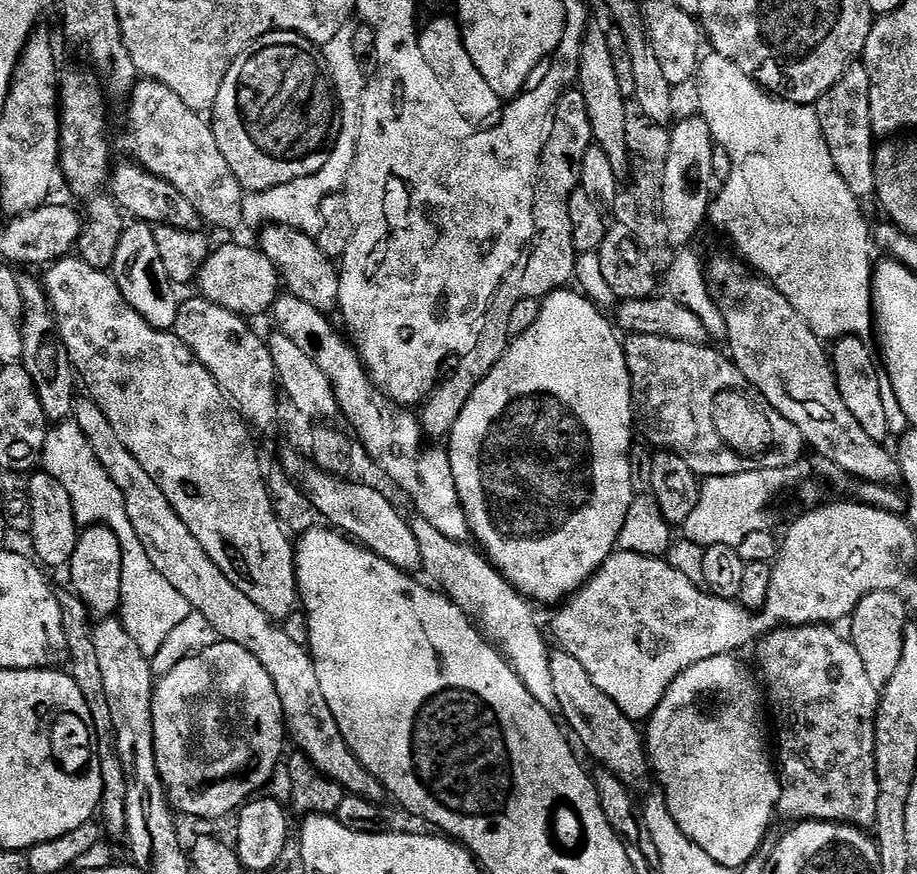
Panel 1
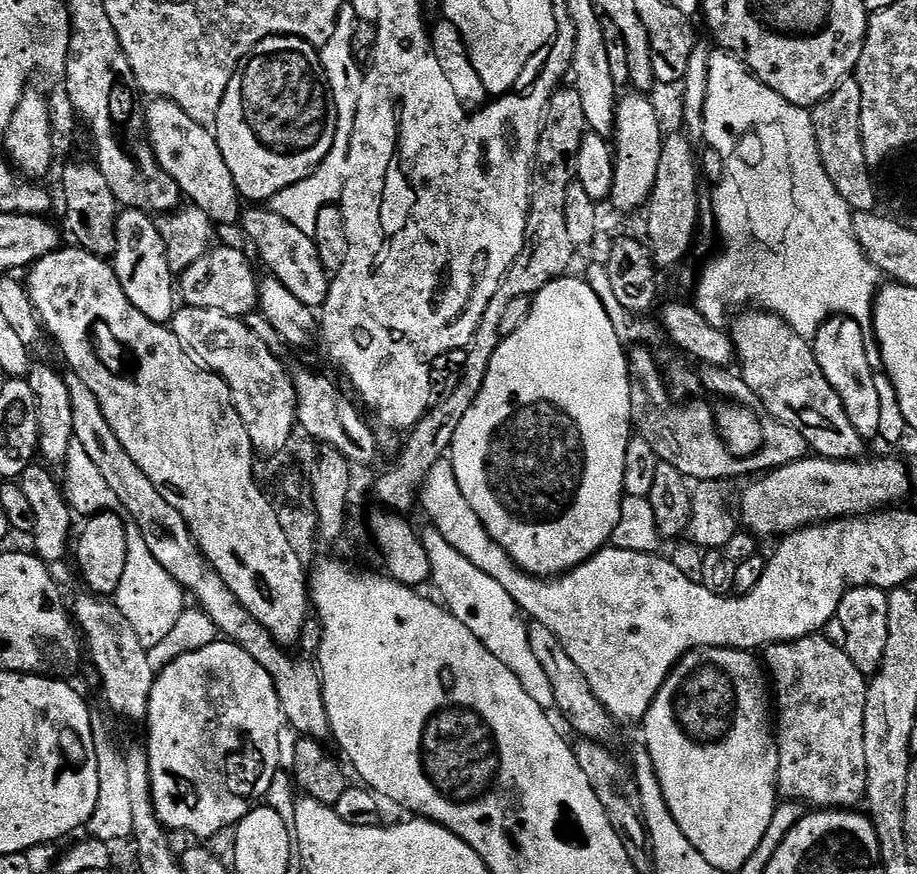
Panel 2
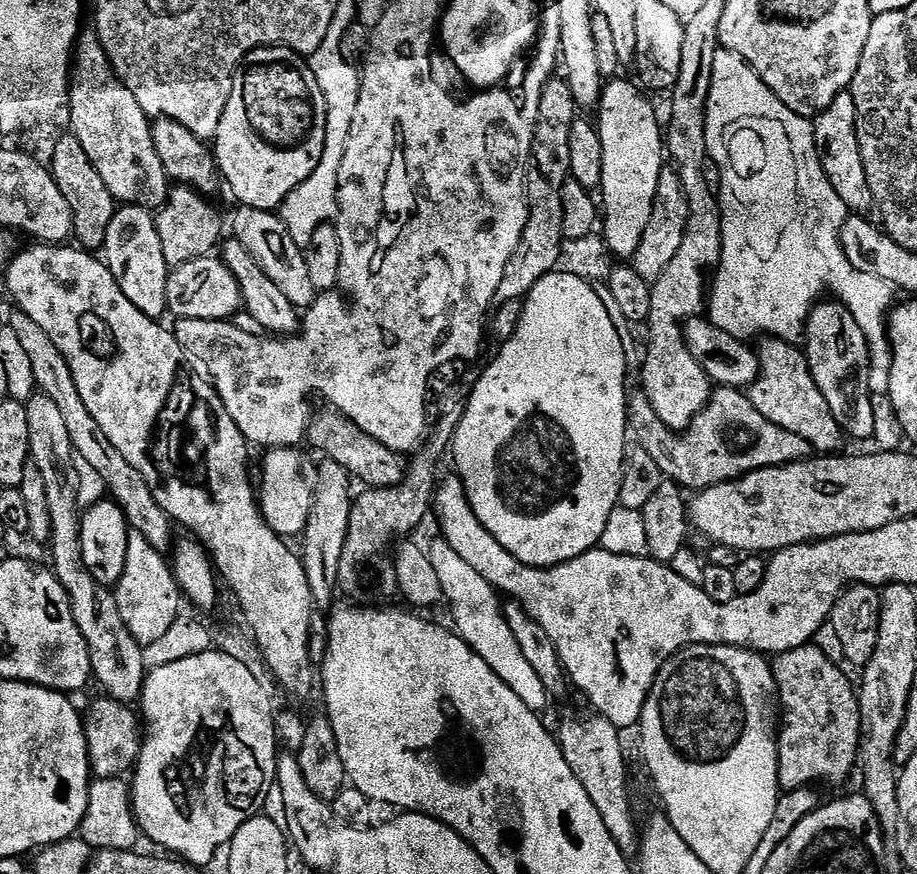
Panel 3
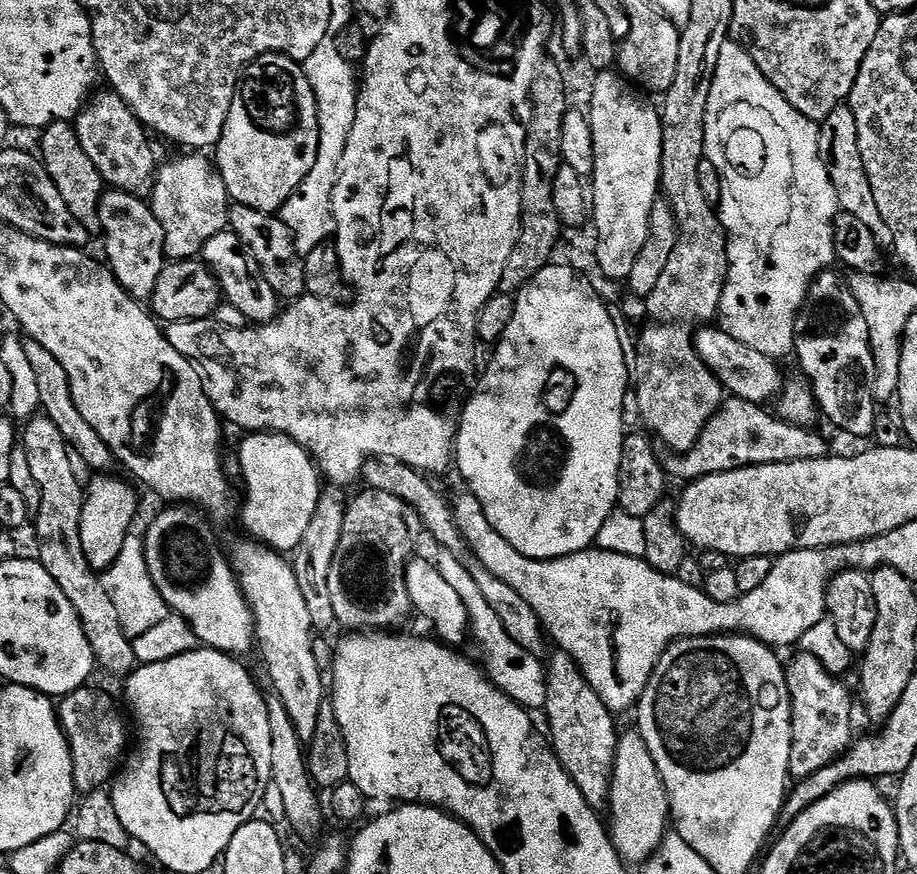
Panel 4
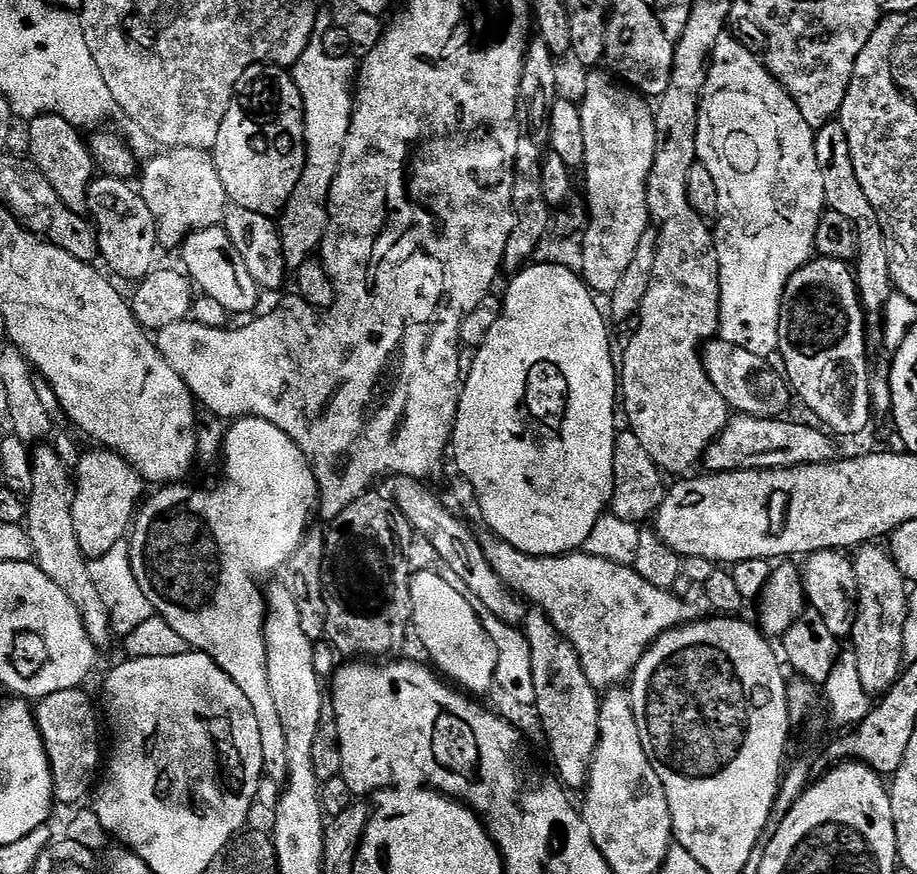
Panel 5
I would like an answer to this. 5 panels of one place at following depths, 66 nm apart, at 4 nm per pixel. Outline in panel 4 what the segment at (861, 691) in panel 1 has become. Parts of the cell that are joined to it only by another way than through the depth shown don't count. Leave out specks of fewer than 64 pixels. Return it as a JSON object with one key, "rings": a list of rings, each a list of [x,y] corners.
{"rings":[[[801,651],[793,658],[787,661],[784,677],[788,693],[792,699],[792,741],[790,742],[790,764],[788,766],[789,777],[797,781],[807,778],[820,770],[822,766],[828,766],[845,752],[852,744],[854,733],[852,733],[852,698],[844,689],[844,680],[831,676],[810,654]]]}

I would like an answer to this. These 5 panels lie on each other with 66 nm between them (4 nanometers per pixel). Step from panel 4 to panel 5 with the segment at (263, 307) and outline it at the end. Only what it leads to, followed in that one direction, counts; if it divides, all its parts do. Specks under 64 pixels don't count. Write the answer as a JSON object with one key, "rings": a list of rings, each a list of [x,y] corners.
{"rings":[[[223,225],[207,227],[206,230],[196,231],[188,236],[182,245],[183,252],[183,271],[191,277],[195,287],[203,295],[217,301],[232,316],[236,314],[248,316],[258,310],[256,308],[260,302],[262,290],[257,281],[251,277],[242,254],[238,253],[238,248],[234,246]]]}

